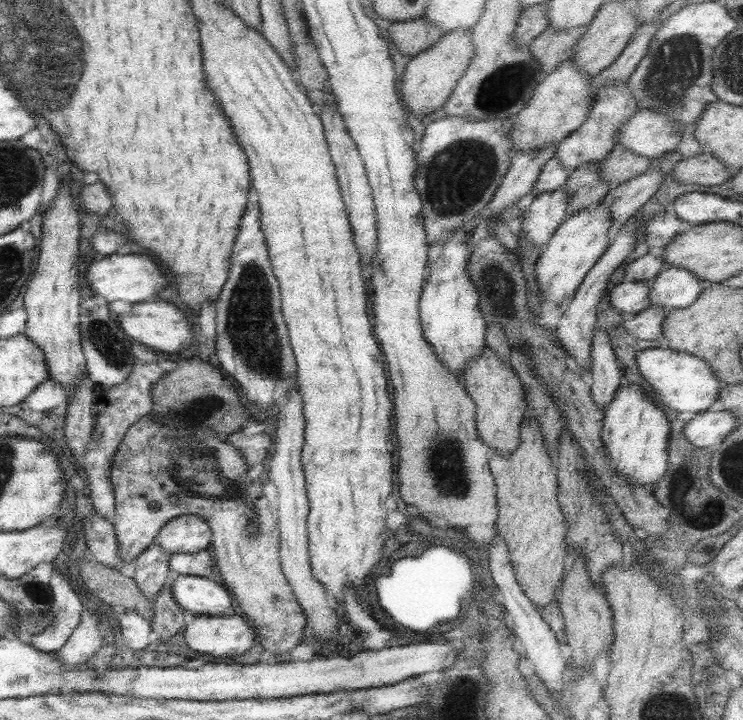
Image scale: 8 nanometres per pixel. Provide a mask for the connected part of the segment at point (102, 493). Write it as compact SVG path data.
M133 361L133 367L123 382L101 388L103 394L97 402L97 415L93 429L91 429L91 439L84 449L83 467L87 474L87 487L85 488L86 493L89 492L87 497L91 498L95 514L107 521L111 522L114 516L114 496L110 481L111 459L127 428L150 412L153 406L151 384L159 380L160 376L163 376L163 370L155 362Z

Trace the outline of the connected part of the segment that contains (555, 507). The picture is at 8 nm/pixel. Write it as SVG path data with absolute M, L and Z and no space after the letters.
M529 417L525 418L520 427L517 447L511 452L511 455L503 457L491 449L487 456L487 464L496 488L496 533L505 541L509 563L511 563L517 584L521 587L523 594L539 610L556 599L561 574L563 574L563 560L567 556L567 543L565 543L567 523L565 523L561 507L557 503L558 486L556 485L555 463L549 455L543 445L543 435L539 431L537 421Z

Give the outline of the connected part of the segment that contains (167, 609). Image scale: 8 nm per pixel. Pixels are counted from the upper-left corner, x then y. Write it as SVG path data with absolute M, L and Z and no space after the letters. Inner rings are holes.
M169 582L161 587L155 602L151 603L149 625L151 625L151 630L155 632L154 642L159 642L161 638L170 638L181 626L184 626L183 610L175 603L175 599L171 595L171 589L169 589Z

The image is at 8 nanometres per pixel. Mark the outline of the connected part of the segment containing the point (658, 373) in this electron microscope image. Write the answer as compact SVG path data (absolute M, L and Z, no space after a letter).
M669 348L643 350L635 358L635 367L640 372L641 382L647 386L658 406L675 412L700 413L717 401L717 392L722 387L713 369L703 359Z

